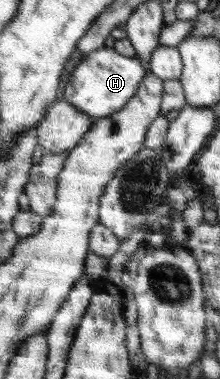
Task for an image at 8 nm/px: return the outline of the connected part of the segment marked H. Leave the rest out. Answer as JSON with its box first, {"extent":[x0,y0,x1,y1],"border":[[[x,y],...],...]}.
{"extent":[61,47,147,121],"border":[[[111,47],[102,49],[85,56],[80,64],[75,66],[61,100],[75,106],[77,110],[91,116],[94,121],[119,112],[136,95],[140,83],[147,77],[145,66],[137,57],[123,55]]]}

